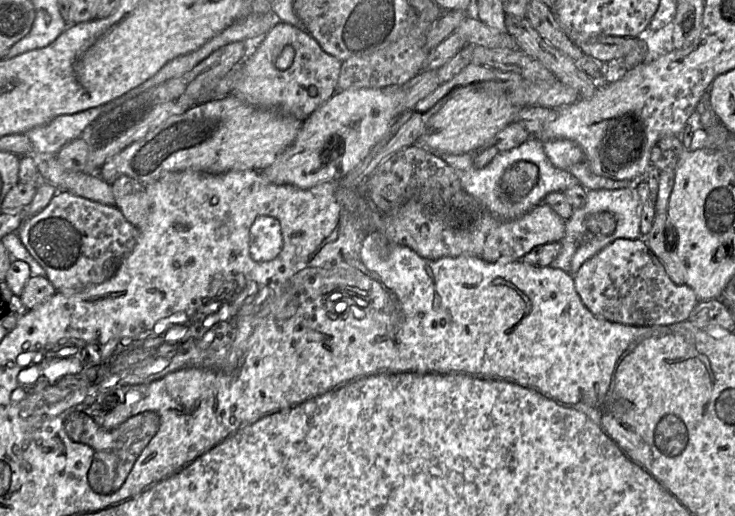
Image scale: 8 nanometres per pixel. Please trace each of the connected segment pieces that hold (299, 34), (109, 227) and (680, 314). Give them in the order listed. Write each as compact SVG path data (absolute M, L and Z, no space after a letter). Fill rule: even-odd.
M279 21L264 37L247 39L245 42L246 58L241 65L241 76L230 95L249 105L278 109L304 121L336 93L341 62L324 52L303 28ZM286 46L294 49L294 59L289 68L279 70L275 62Z
M58 191L38 214L26 219L16 232L35 261L45 270L46 278L57 292L83 291L111 278L124 259L133 251L139 230L116 206L109 206L81 196Z
M643 238L617 239L583 263L574 274L582 303L594 315L635 326L671 325L688 320L699 302L687 284L677 285Z

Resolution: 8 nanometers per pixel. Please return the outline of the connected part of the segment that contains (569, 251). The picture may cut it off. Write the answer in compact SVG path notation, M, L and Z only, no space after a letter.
M580 208L565 220L565 237L560 241L561 250L549 265L554 268L570 271L571 260L581 243L589 236L586 229L586 211Z

